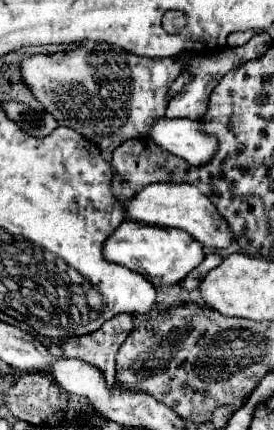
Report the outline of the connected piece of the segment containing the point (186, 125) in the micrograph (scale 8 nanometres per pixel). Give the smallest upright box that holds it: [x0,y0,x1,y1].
[147,117,217,165]

